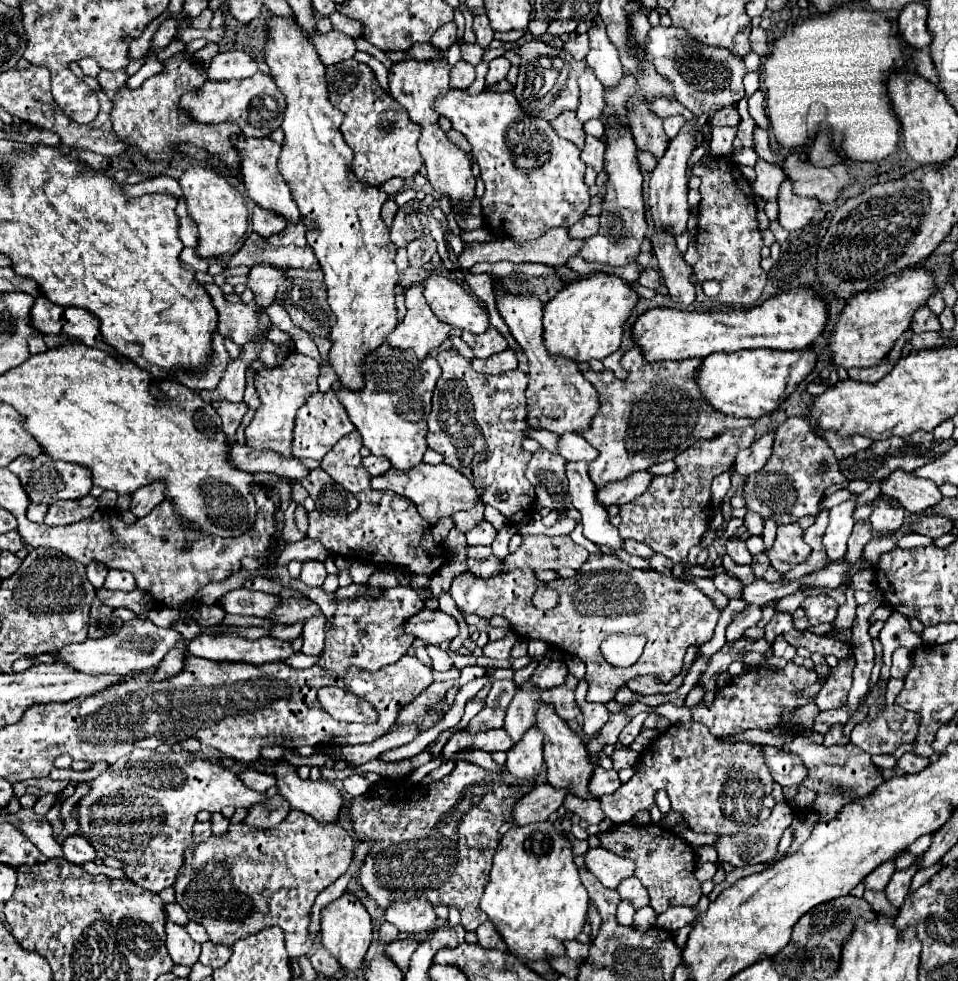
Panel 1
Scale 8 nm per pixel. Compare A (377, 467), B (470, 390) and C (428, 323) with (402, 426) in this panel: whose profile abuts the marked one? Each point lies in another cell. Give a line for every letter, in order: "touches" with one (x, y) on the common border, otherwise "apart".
A: touches (383, 456)
B: touches (431, 401)
C: touches (407, 349)

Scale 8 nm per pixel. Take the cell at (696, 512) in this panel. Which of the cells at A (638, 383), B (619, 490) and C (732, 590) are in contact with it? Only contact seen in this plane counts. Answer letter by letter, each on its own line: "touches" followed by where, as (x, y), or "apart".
A: touches (712, 437)
B: touches (639, 494)
C: touches (719, 574)

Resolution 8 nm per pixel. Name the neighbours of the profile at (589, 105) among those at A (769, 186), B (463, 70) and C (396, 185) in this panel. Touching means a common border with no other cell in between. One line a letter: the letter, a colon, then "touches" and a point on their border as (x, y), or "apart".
A: apart
B: apart
C: apart

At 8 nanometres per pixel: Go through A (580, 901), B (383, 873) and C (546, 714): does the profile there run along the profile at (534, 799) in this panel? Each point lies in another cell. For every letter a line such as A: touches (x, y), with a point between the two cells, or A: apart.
A: touches (534, 821)
B: touches (518, 800)
C: touches (558, 787)

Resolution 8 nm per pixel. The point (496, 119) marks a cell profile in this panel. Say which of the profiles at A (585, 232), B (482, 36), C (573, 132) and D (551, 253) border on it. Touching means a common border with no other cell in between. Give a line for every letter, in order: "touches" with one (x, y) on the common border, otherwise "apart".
A: touches (576, 222)
B: apart
C: touches (564, 138)
D: touches (537, 238)

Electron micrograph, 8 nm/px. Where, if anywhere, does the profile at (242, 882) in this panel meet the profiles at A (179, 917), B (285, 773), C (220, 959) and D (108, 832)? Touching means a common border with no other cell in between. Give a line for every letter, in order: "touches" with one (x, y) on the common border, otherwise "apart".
A: touches (183, 909)
B: touches (312, 817)
C: touches (218, 943)
D: touches (181, 864)

